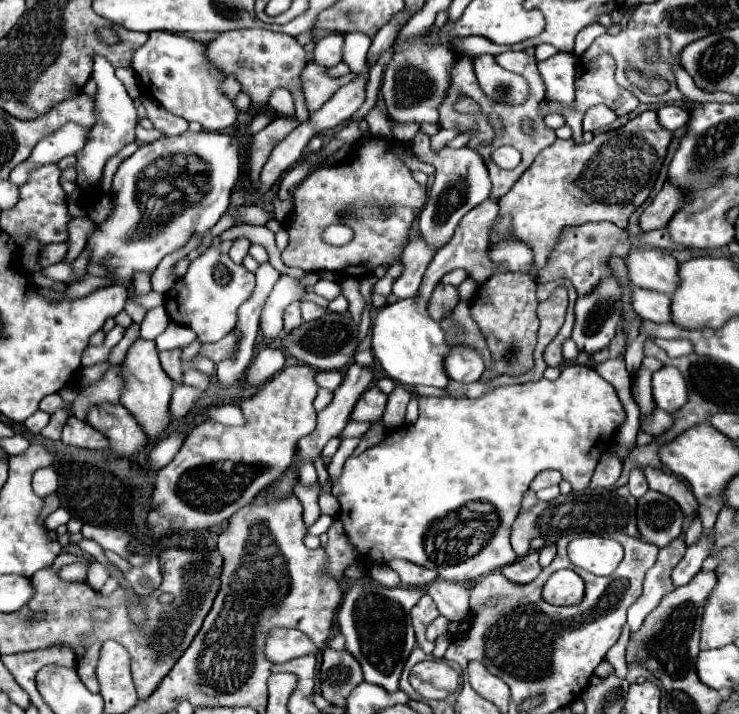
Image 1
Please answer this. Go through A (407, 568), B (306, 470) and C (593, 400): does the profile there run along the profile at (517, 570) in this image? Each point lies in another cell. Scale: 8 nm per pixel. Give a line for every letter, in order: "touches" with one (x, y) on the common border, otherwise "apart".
A: apart
B: apart
C: touches (509, 563)

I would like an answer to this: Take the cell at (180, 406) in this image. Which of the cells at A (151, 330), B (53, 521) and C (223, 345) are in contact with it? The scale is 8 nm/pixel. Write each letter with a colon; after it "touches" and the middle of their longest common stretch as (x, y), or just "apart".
A: apart
B: apart
C: apart

